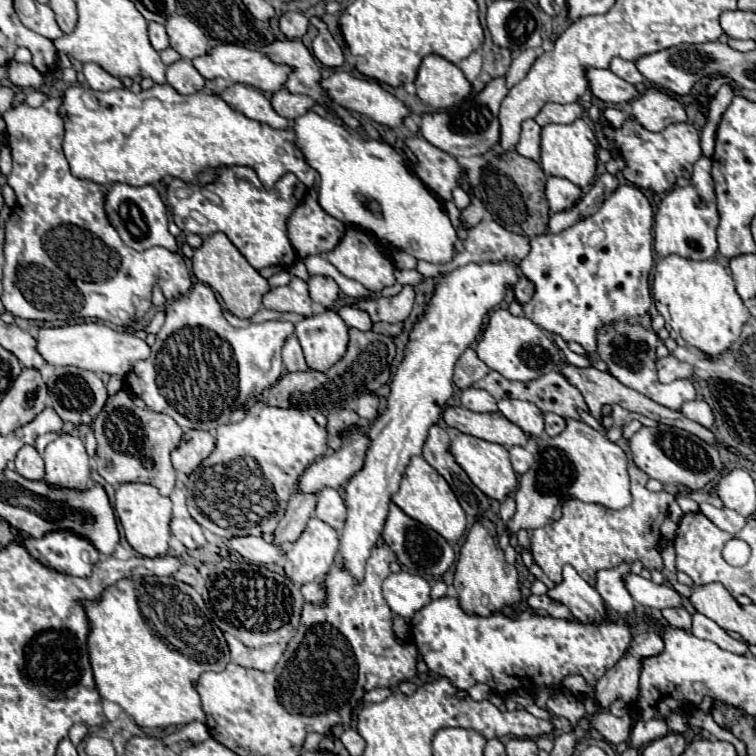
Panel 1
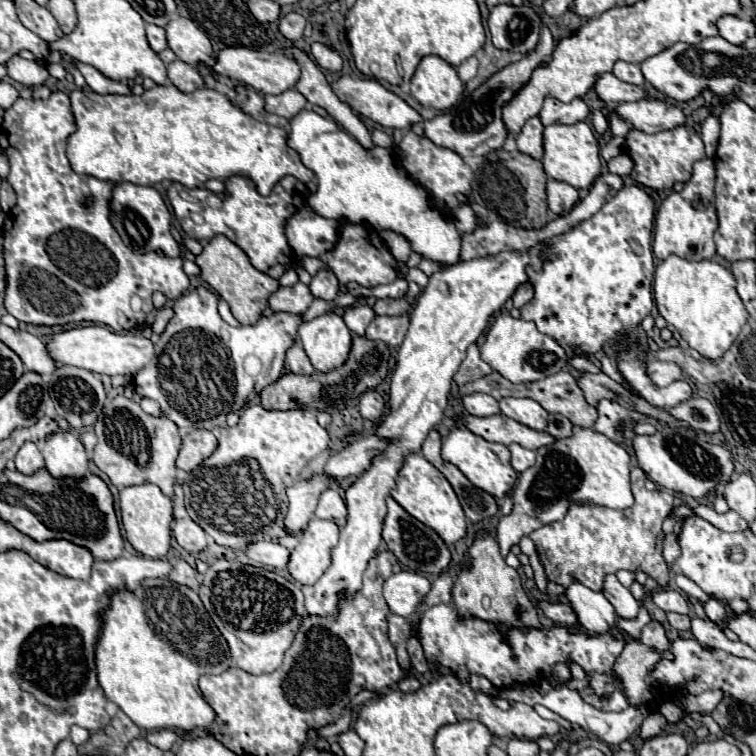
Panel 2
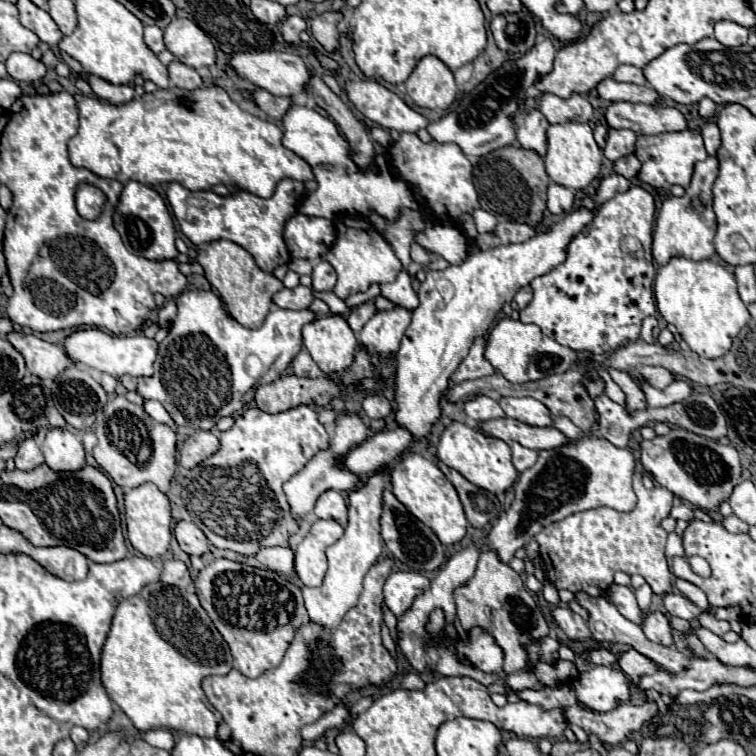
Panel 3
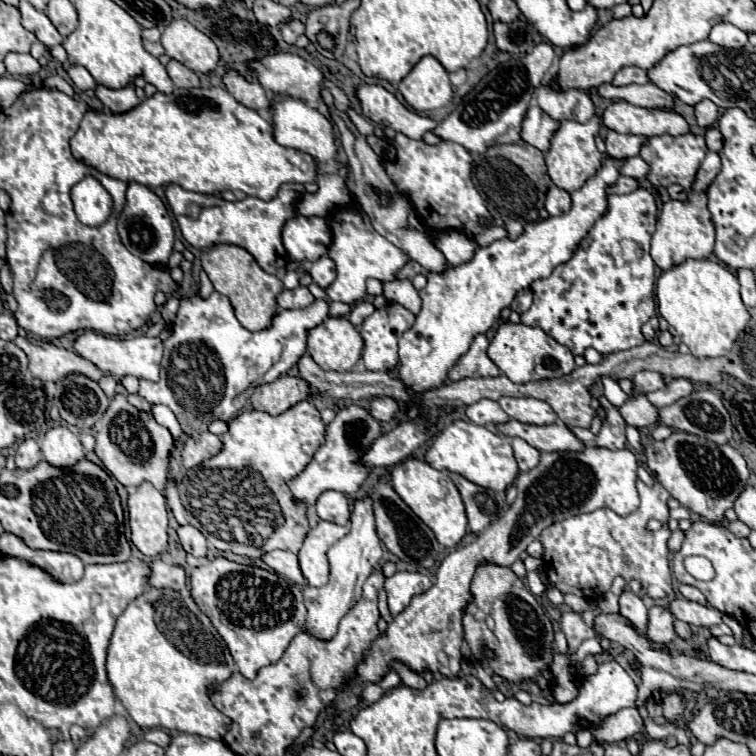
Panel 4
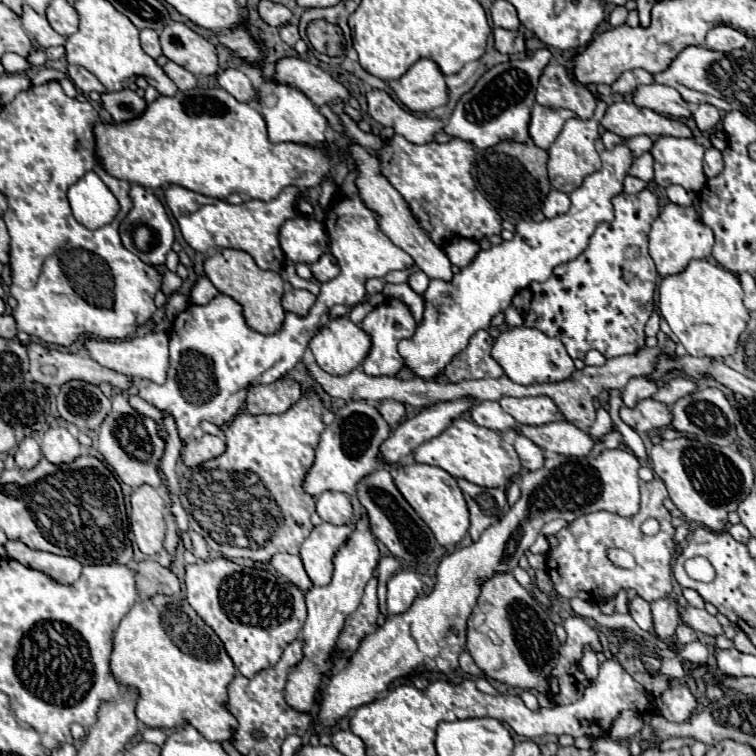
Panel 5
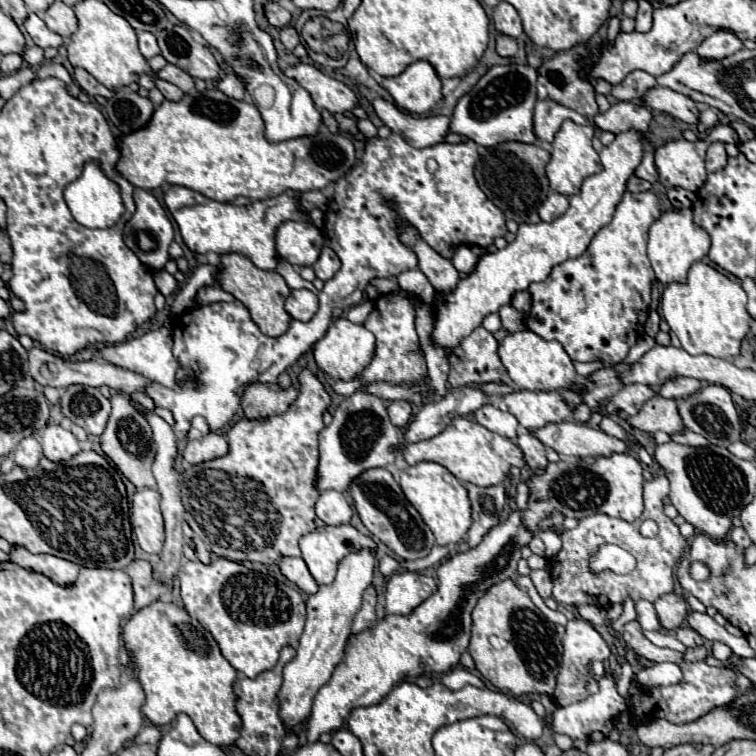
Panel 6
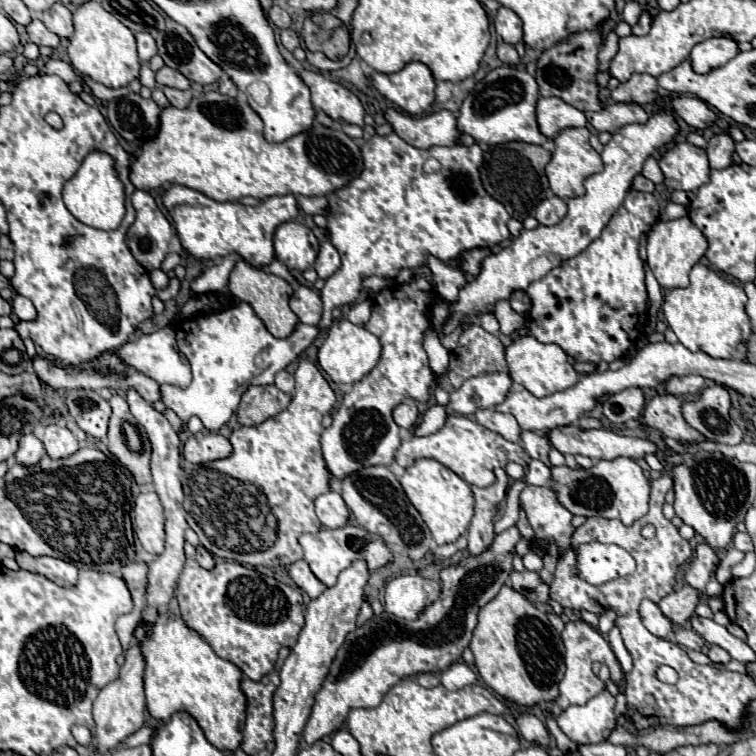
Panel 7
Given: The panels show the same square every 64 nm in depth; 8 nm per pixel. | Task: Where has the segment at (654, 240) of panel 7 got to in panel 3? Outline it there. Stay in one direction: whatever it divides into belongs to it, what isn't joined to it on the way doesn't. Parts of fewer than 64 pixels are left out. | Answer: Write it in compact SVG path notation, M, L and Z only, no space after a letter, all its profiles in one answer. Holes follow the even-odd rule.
M708 156L696 164L690 186L684 196L670 196L662 202L662 208L656 216L656 230L652 242L654 260L662 266L672 256L684 256L690 260L706 260L714 256L714 234L716 234L716 216L712 210L712 184L718 174L718 160Z

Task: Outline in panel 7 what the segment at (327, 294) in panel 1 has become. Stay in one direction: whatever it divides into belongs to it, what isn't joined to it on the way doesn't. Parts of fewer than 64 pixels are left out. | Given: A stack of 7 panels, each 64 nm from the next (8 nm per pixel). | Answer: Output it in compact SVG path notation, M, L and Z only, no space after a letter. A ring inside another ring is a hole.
M328 240L320 242L320 252L318 252L318 258L314 262L314 270L318 272L318 276L326 280L338 268L340 268L340 254L338 254L338 250Z

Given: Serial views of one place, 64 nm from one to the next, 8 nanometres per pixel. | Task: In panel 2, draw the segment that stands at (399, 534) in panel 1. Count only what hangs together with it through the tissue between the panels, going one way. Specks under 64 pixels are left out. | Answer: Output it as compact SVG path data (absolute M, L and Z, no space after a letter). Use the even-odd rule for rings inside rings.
M388 496L386 504L388 504L388 514L384 518L382 538L388 546L388 550L396 554L398 562L408 570L422 572L426 576L440 576L444 570L448 570L448 566L452 562L452 554L450 554L448 546L444 544L444 540L432 528L424 526L420 520L410 516L394 498Z

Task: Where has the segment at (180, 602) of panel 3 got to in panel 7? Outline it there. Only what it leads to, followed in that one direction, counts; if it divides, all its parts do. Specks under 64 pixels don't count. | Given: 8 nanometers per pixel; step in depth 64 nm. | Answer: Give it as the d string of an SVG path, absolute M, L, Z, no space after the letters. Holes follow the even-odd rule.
M158 612L158 620L154 624L146 624L144 620L140 620L134 628L134 640L142 648L142 656L146 660L144 688L146 708L150 716L156 720L170 720L170 716L176 712L190 712L190 716L198 720L198 726L202 728L210 744L214 744L218 750L236 750L242 742L246 720L246 698L240 690L240 668L228 660L218 658L210 644L206 644L206 640L202 640L202 636L198 636L198 632L194 632L192 628L186 628L186 622L172 612Z

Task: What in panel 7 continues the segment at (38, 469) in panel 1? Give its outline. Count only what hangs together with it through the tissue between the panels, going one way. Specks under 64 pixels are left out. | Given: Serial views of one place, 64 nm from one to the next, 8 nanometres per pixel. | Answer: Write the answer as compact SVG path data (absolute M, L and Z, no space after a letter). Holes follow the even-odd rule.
M26 434L20 440L20 446L18 446L16 454L14 454L14 460L18 464L22 464L22 466L34 466L34 464L38 464L38 460L44 454L46 454L46 450L44 450L42 442L34 434Z

